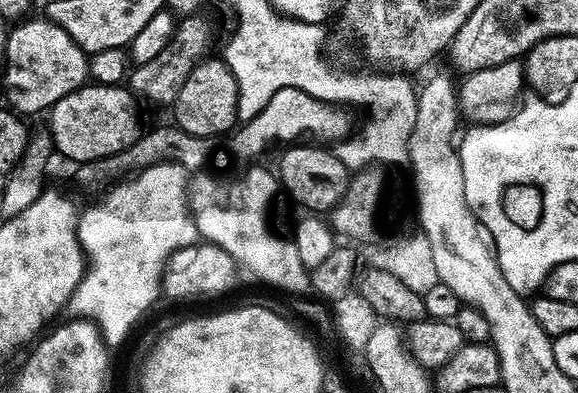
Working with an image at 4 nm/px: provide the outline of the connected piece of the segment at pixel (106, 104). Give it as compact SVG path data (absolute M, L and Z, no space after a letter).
M84 84L69 92L49 110L51 138L56 151L72 164L97 161L129 148L141 135L136 95L126 85L100 86Z

